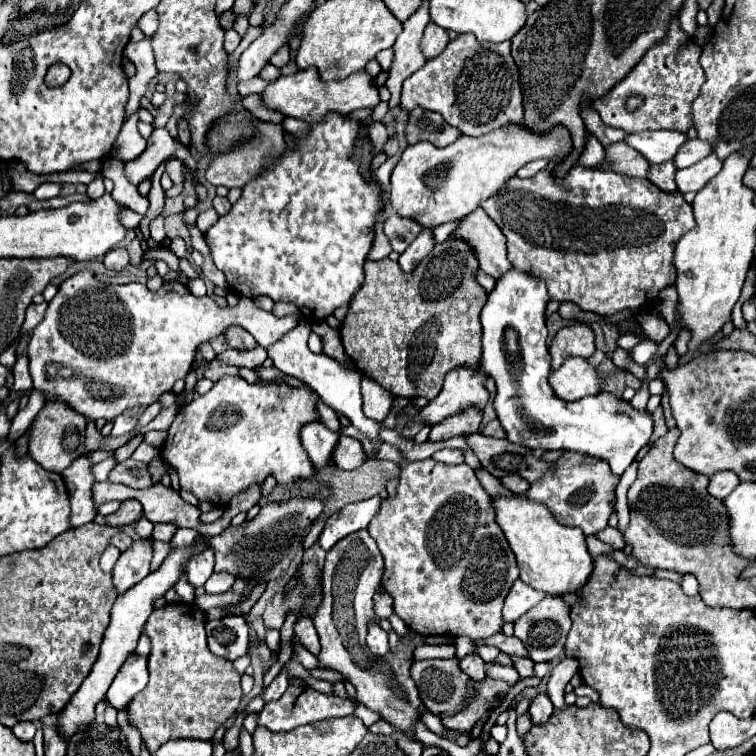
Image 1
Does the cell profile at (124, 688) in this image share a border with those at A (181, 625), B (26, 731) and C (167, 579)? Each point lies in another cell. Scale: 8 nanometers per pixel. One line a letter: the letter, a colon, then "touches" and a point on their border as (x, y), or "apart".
A: touches (144, 687)
B: apart
C: touches (117, 672)

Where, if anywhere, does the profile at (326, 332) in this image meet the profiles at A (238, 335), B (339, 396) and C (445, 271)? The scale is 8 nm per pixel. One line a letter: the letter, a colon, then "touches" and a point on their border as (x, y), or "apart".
A: apart
B: touches (335, 358)
C: touches (343, 346)

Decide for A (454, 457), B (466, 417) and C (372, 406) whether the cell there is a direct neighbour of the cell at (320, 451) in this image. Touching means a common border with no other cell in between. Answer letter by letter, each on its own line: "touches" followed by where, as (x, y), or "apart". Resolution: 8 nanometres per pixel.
A: apart
B: apart
C: apart

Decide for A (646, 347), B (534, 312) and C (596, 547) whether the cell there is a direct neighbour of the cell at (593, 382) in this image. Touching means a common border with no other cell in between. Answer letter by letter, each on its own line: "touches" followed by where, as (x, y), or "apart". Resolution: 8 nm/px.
A: apart
B: touches (562, 398)
C: apart

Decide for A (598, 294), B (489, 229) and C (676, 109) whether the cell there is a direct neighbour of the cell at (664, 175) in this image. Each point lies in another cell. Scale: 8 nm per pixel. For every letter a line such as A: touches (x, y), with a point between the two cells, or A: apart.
A: touches (660, 188)
B: apart
C: apart

